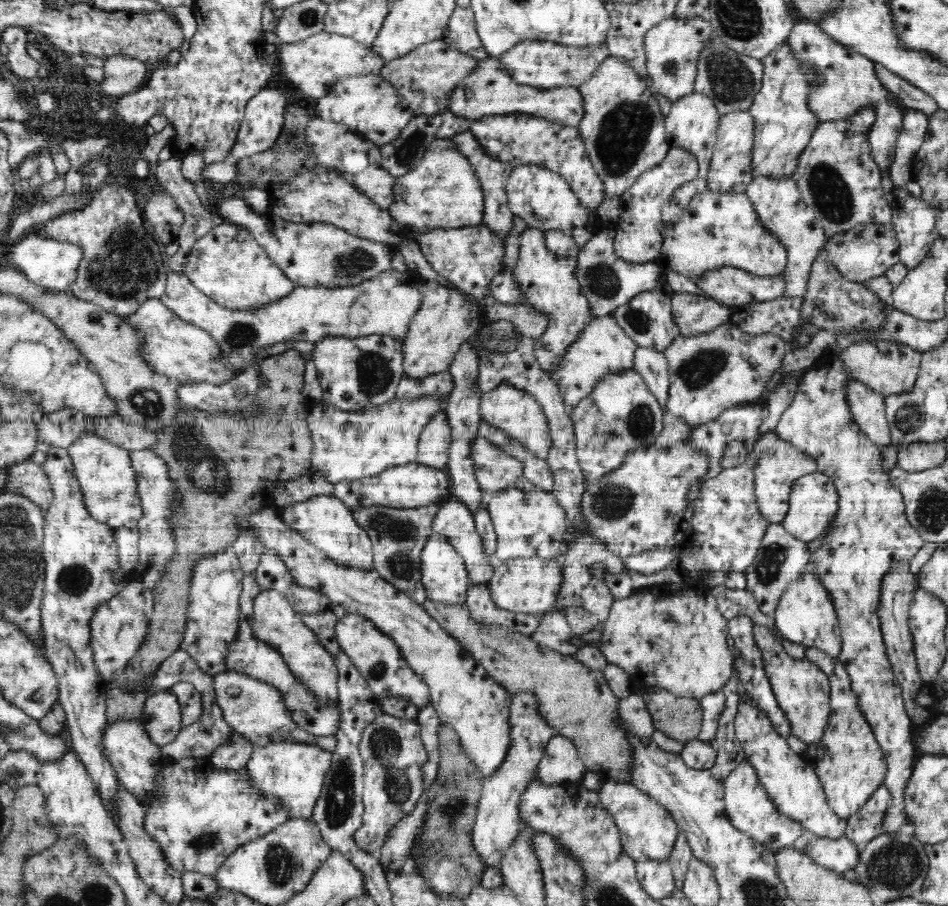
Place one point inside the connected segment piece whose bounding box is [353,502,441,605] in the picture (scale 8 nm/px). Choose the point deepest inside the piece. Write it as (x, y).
(398, 536)

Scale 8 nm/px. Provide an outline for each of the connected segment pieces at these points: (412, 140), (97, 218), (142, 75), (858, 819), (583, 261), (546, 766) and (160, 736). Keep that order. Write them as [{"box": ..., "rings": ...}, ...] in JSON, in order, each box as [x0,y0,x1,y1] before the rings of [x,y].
[{"box":[380,111,470,180],"rings":[[[444,111],[435,115],[415,115],[412,117],[404,130],[391,142],[380,147],[383,168],[396,180],[420,164],[426,148],[433,140],[450,139],[455,134],[470,130],[470,120],[456,116],[452,111]]]},{"box":[34,182,168,317],"rings":[[[104,182],[92,194],[93,200],[86,208],[53,217],[34,231],[82,247],[84,258],[69,292],[106,312],[126,317],[146,300],[160,299],[164,294],[168,270],[165,255],[146,227],[132,190]]]},{"box":[97,55,147,98],"rings":[[[112,55],[104,60],[104,79],[97,84],[102,98],[119,98],[138,91],[147,82],[144,63],[128,55]]]},{"box":[845,787,892,850],"rings":[[[885,787],[876,789],[858,812],[847,818],[845,835],[862,850],[870,840],[883,833],[885,812],[892,793]]]},{"box":[573,225,664,317],"rings":[[[607,225],[603,230],[592,236],[579,250],[573,276],[579,284],[580,295],[586,297],[591,316],[600,317],[612,315],[618,309],[630,302],[642,292],[658,291],[662,285],[664,271],[653,261],[631,263],[622,260],[615,253],[614,238],[616,230]]]},{"box":[536,732,588,787],"rings":[[[554,732],[544,749],[537,772],[540,778],[536,780],[552,787],[581,785],[588,771],[575,744],[569,738]]]},{"box":[144,689,183,746],"rings":[[[170,689],[151,693],[146,700],[144,725],[152,742],[166,746],[183,726],[182,708]]]}]

